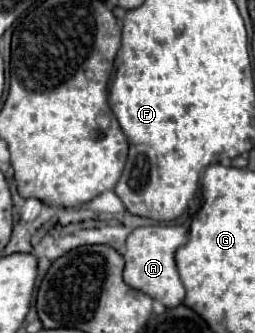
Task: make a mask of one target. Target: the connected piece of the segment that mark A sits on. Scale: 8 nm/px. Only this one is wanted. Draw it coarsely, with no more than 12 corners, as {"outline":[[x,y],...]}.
{"outline":[[185,226],[129,234],[123,278],[167,308],[185,298],[175,250]]}

